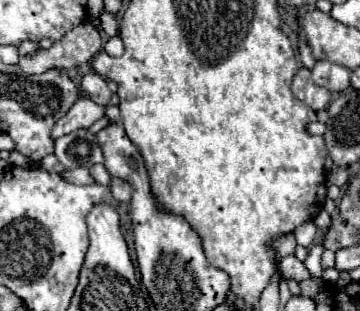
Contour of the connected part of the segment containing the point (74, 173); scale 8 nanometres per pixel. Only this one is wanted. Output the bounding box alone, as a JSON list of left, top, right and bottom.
[62,168,94,184]

